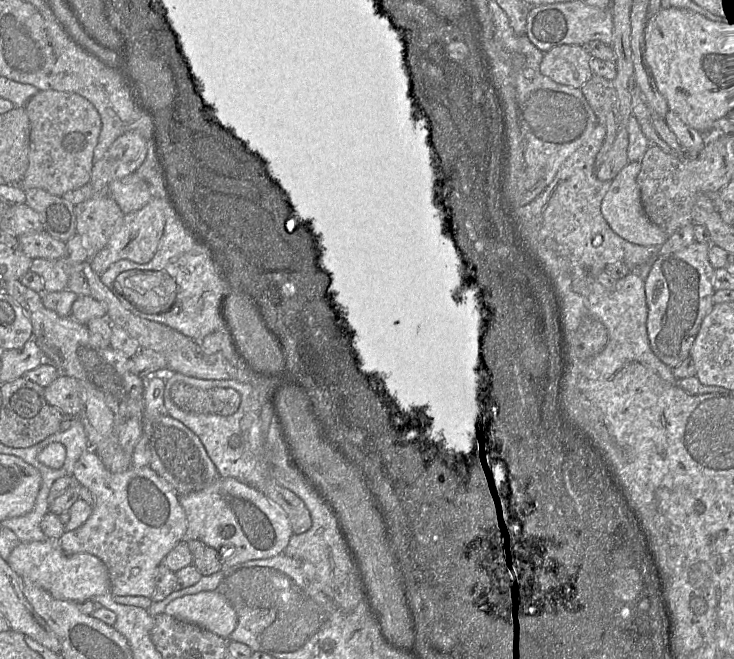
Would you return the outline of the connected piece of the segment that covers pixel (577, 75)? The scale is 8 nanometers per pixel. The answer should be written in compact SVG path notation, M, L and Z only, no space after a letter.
M563 44L544 53L540 69L557 83L581 88L593 76L591 58L585 47Z

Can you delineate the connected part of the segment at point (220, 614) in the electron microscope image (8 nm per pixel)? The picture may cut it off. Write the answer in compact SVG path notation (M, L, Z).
M202 591L171 601L165 613L196 624L222 638L228 639L237 626L237 614L218 591Z

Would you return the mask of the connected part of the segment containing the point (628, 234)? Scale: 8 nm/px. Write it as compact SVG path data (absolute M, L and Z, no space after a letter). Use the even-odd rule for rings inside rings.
M636 160L628 162L620 170L602 200L601 211L611 228L623 238L644 246L662 246L669 235L654 224L644 211L640 187L637 182L641 167L642 160Z

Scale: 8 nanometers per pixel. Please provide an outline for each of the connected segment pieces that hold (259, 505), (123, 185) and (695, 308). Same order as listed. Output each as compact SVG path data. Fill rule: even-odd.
M218 477L206 488L179 497L187 520L187 537L196 538L215 549L224 567L256 559L266 559L284 552L293 531L284 510L261 491L234 478Z
M136 173L111 182L108 190L124 214L143 208L152 199L147 183Z
M696 241L682 250L658 255L645 279L650 346L659 360L673 369L690 356L701 324L714 306L716 268L709 259L711 244Z

